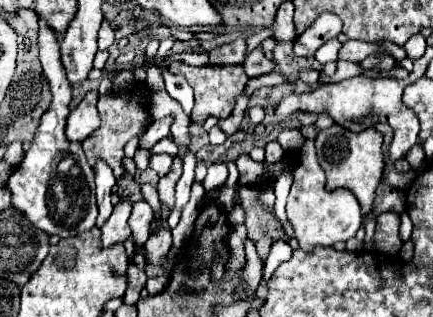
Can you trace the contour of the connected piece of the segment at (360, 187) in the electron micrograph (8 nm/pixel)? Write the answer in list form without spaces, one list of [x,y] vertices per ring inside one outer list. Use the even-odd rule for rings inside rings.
[[[331,125],[329,129],[321,131],[315,139],[315,147],[317,147],[317,157],[319,157],[319,165],[325,169],[327,173],[327,189],[335,191],[335,189],[349,189],[359,205],[361,205],[361,213],[367,215],[373,207],[375,201],[375,191],[377,185],[381,183],[381,175],[383,175],[383,135],[371,127],[365,129],[361,133],[349,133],[347,129],[341,129],[339,125]]]

